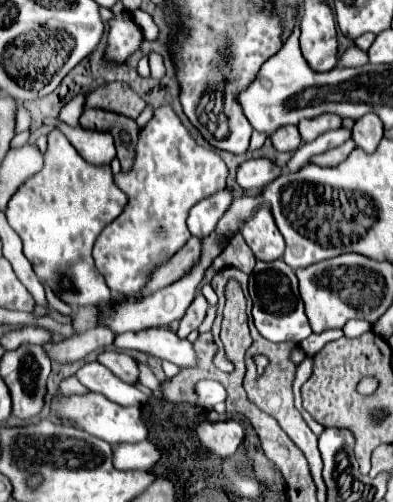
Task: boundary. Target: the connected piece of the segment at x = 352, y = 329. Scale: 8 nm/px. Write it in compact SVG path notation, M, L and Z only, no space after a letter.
M349 320L345 326L343 326L343 332L347 338L357 338L365 332L371 330L371 324L367 320Z

